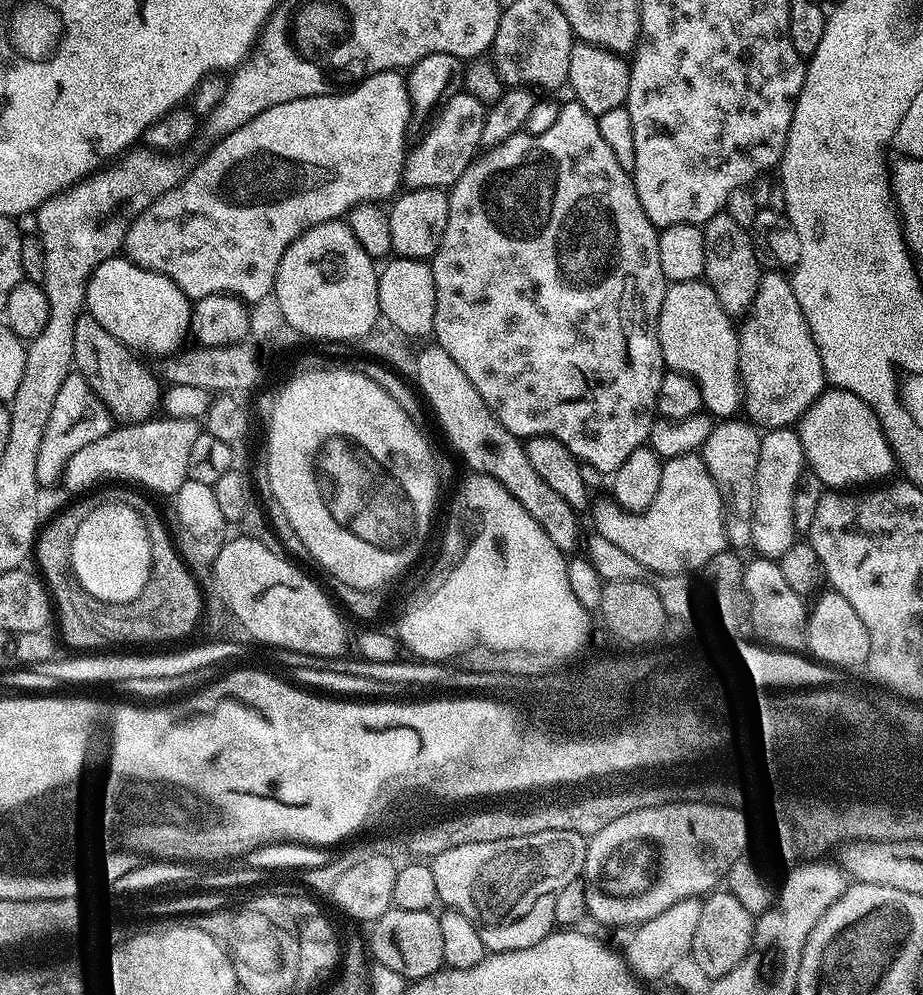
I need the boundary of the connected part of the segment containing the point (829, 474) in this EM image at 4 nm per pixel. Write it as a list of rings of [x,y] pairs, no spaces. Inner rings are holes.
[[[829,387],[808,407],[806,414],[798,422],[798,431],[807,467],[814,474],[818,474],[818,478],[822,478],[825,489],[856,490],[861,486],[872,486],[888,478],[883,476],[890,475],[892,467],[897,467],[897,456],[888,442],[879,418],[874,414],[874,410],[870,410],[870,406],[866,406],[866,402],[862,402],[862,398],[858,398],[858,394]]]

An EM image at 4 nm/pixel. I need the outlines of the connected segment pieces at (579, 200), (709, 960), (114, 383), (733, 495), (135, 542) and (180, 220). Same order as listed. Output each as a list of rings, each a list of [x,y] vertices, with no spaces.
[[[575,102],[561,103],[558,122],[554,122],[554,126],[550,126],[550,130],[546,130],[546,134],[532,136],[523,130],[515,132],[510,138],[506,138],[506,142],[485,151],[472,161],[472,165],[462,174],[462,178],[458,178],[458,182],[452,185],[448,192],[446,230],[442,234],[442,242],[438,246],[438,250],[430,257],[430,265],[434,278],[434,290],[436,291],[436,309],[434,310],[432,328],[434,339],[436,338],[435,343],[442,350],[446,350],[446,354],[450,354],[450,358],[454,358],[454,362],[458,362],[458,370],[462,370],[462,374],[466,374],[466,378],[470,378],[470,382],[474,386],[474,390],[478,390],[482,402],[486,402],[486,406],[496,415],[498,422],[502,422],[502,426],[506,426],[506,430],[510,430],[510,434],[521,438],[529,436],[558,438],[558,442],[562,442],[566,446],[566,450],[570,450],[570,454],[574,454],[581,465],[587,466],[589,469],[591,469],[590,467],[597,468],[598,471],[605,472],[605,474],[616,472],[618,466],[622,466],[622,462],[626,462],[626,458],[630,458],[630,454],[634,454],[634,450],[647,445],[650,430],[658,419],[656,411],[658,386],[662,386],[662,378],[666,371],[664,355],[660,349],[660,339],[656,333],[666,287],[666,281],[662,274],[662,262],[658,262],[658,229],[652,225],[650,218],[646,218],[646,210],[642,210],[642,202],[638,202],[636,185],[632,183],[631,175],[626,170],[622,170],[622,166],[618,166],[614,154],[610,151],[610,146],[606,146],[606,142],[602,138],[602,130],[598,130],[596,117],[589,114],[581,104]]]
[[[713,890],[703,897],[703,901],[702,915],[698,917],[698,927],[694,929],[690,960],[707,978],[725,976],[752,949],[754,913],[746,910],[746,906],[742,906],[742,902],[738,902],[738,898],[734,898],[734,894],[727,890]]]
[[[87,312],[80,314],[74,326],[73,365],[81,375],[86,375],[91,388],[102,398],[113,417],[120,422],[140,423],[149,419],[162,398],[162,386],[157,375],[134,356],[133,351]]]
[[[724,418],[711,430],[710,438],[706,438],[702,455],[714,482],[726,505],[728,520],[728,543],[733,549],[748,548],[752,542],[752,516],[756,513],[756,471],[758,470],[758,450],[762,432],[757,425],[744,418]]]
[[[98,506],[74,534],[71,574],[94,599],[110,604],[129,604],[142,594],[150,572],[148,527],[130,506]]]
[[[399,71],[375,72],[373,76],[365,76],[353,88],[356,88],[353,92],[337,91],[335,94],[326,96],[307,96],[298,98],[294,102],[282,102],[278,106],[270,106],[270,110],[262,110],[262,114],[250,118],[246,126],[238,126],[238,130],[234,130],[229,136],[219,137],[213,143],[216,145],[209,150],[208,157],[193,172],[191,169],[177,188],[171,188],[169,192],[162,194],[162,198],[155,200],[146,211],[138,214],[138,218],[130,226],[124,239],[123,251],[127,259],[140,268],[170,278],[193,302],[206,298],[210,294],[238,296],[245,302],[260,300],[263,296],[271,297],[276,286],[276,275],[278,266],[282,262],[282,254],[286,254],[288,247],[302,233],[322,222],[347,217],[348,213],[359,204],[391,201],[401,191],[404,159],[406,149],[409,147],[408,124],[413,123],[407,79]]]

